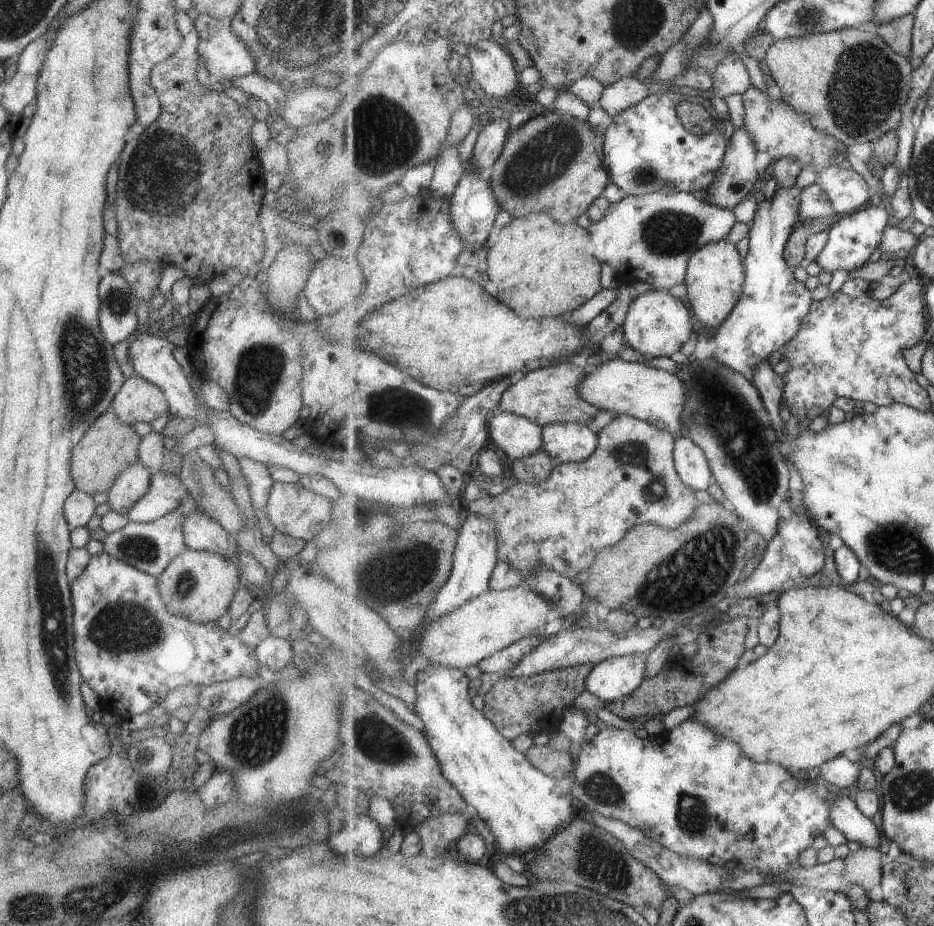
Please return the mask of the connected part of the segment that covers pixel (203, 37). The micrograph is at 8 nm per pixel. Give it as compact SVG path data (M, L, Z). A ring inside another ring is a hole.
M199 15L196 20L194 20L194 26L198 31L198 56L200 58L200 63L203 63L210 77L214 80L232 80L233 78L238 78L238 76L244 76L254 72L256 68L256 62L252 58L252 54L246 44L234 34L232 28L230 28L230 23L215 18L208 15Z

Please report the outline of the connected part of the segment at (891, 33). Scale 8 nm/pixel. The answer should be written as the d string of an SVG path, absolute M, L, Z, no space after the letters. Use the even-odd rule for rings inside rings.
M906 14L902 18L896 18L894 22L882 22L882 24L871 24L867 29L872 34L877 34L886 39L894 50L897 50L900 54L912 57L914 52L914 34L915 25L917 22L917 14Z

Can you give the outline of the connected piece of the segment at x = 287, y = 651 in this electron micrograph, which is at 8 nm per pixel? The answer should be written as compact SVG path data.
M270 635L256 648L256 658L260 666L281 671L293 660L293 646L289 639Z

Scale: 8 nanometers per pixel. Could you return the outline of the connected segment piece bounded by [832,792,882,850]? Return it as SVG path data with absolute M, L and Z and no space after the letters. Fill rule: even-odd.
M832 792L834 796L833 824L846 833L850 841L859 842L862 846L881 850L880 831L882 828L869 816L866 816L857 800Z

